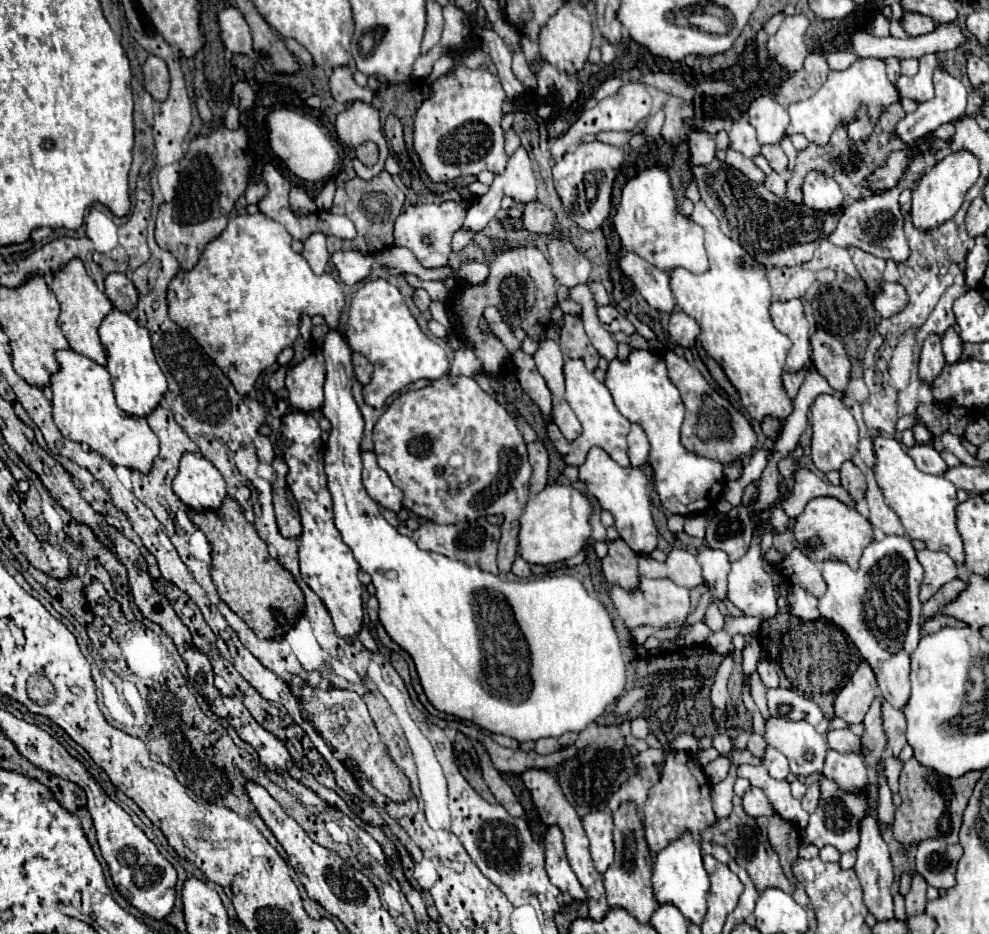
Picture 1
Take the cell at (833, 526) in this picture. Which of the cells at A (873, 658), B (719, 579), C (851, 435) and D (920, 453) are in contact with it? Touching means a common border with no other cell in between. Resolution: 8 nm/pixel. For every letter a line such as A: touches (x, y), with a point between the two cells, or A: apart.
A: touches (847, 563)
B: apart
C: apart
D: apart

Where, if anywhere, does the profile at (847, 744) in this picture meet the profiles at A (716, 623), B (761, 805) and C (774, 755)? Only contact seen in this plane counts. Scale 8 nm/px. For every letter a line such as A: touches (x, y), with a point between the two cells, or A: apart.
A: apart
B: apart
C: apart

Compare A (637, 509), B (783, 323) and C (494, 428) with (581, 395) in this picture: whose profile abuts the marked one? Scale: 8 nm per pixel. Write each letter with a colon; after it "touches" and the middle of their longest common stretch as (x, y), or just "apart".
A: touches (608, 455)
B: apart
C: apart

